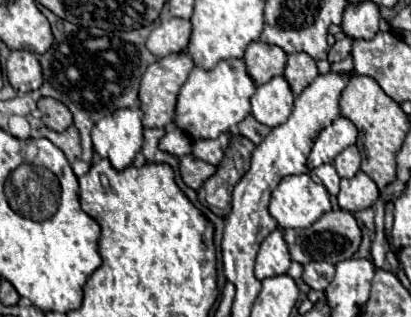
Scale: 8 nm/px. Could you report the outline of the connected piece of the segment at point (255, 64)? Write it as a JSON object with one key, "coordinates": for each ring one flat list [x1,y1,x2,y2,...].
{"coordinates":[[253,41,245,49,245,65,249,77,255,81,255,85,267,83,269,79,283,75,285,69,285,53,283,49,267,43]]}

